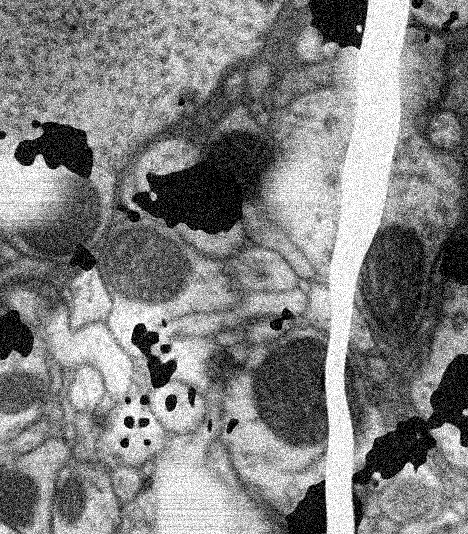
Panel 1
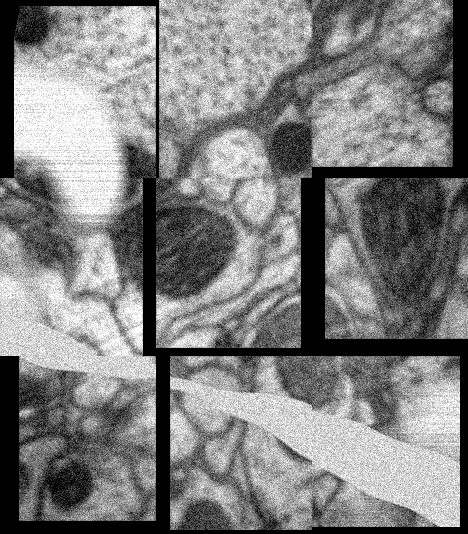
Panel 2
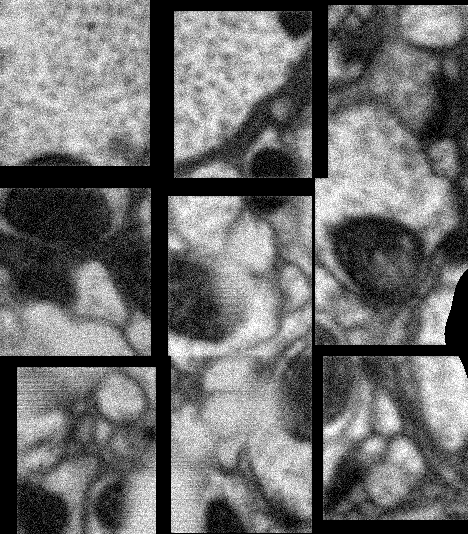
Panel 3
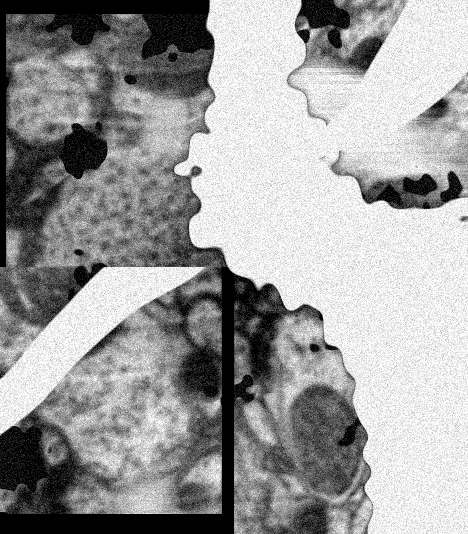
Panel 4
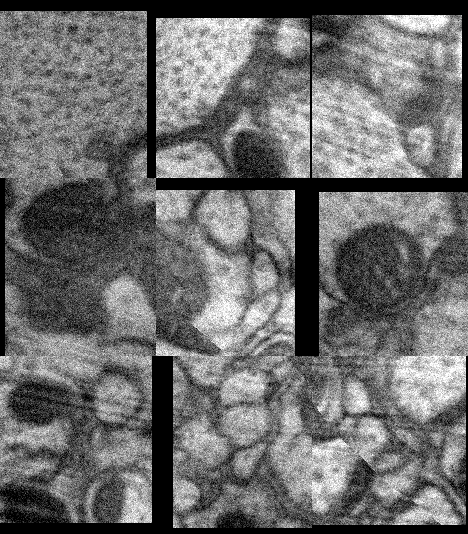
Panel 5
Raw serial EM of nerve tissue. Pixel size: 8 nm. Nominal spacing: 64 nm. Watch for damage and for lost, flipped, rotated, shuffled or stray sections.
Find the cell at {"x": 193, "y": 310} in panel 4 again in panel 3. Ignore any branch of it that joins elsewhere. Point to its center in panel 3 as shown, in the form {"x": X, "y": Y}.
{"x": 251, "y": 242}

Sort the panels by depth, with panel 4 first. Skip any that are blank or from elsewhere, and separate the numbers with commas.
4, 5, 3, 2, 1

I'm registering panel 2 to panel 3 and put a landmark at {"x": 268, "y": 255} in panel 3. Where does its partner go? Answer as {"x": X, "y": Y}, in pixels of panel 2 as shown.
{"x": 269, "y": 205}

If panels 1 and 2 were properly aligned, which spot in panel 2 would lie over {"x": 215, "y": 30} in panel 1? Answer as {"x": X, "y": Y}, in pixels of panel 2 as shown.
{"x": 270, "y": 39}

